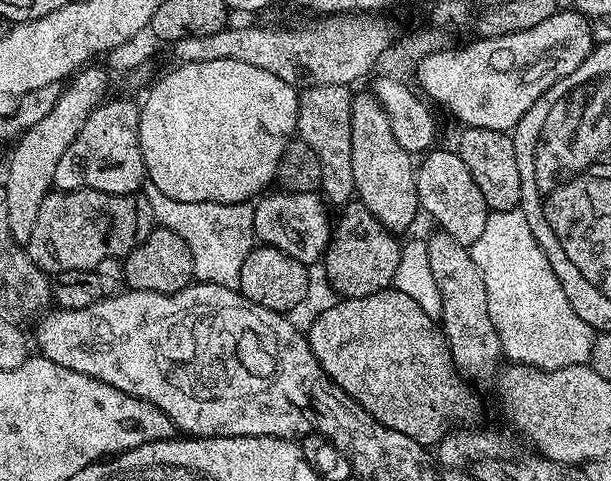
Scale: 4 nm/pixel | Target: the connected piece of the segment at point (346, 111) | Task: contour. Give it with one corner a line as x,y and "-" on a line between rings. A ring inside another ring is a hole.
316,84
299,92
297,136
321,158
321,195
328,205
348,204
355,196
351,145
352,89
346,84

